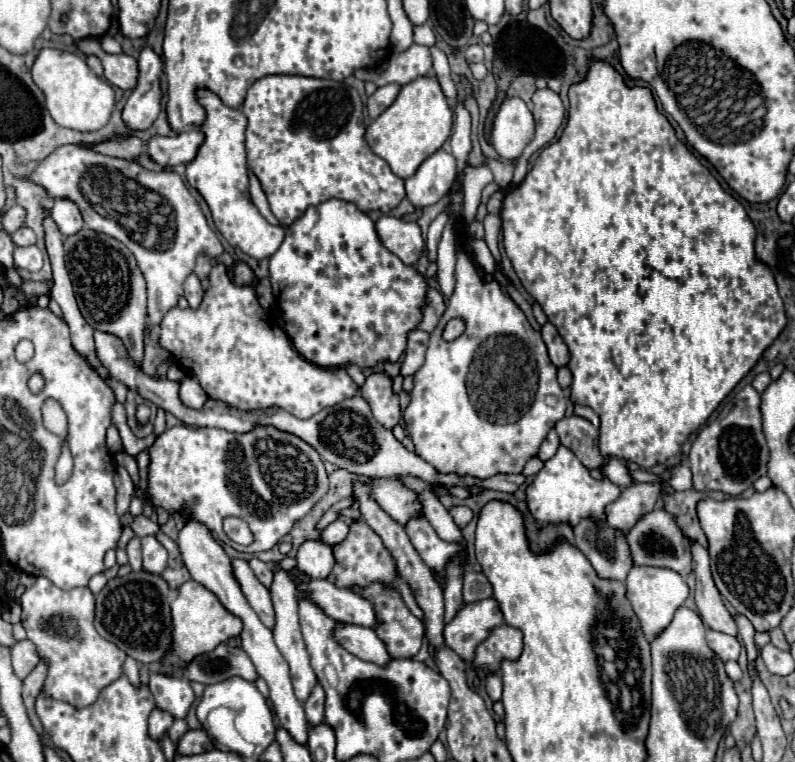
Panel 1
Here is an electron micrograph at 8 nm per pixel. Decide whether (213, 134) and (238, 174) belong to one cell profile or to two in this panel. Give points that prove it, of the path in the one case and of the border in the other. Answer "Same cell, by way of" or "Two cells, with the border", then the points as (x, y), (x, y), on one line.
Same cell, by way of (216, 144)

